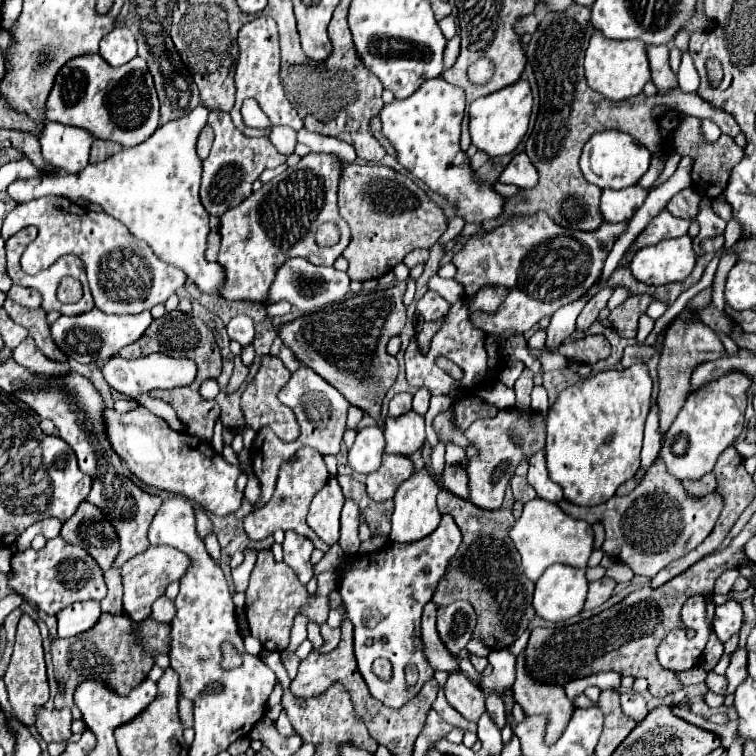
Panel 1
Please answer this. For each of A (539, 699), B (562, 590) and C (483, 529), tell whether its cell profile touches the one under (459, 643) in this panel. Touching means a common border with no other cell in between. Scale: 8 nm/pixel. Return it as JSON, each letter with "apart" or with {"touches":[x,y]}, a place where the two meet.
{"A":"apart","B":"apart","C":{"touches":[470,605]}}

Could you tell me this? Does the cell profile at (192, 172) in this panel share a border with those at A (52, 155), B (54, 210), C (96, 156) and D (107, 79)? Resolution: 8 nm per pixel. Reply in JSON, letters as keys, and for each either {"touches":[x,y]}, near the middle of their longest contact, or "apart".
{"A":{"touches":[78,172]},"B":{"touches":[146,243]},"C":{"touches":[106,158]},"D":{"touches":[143,141]}}

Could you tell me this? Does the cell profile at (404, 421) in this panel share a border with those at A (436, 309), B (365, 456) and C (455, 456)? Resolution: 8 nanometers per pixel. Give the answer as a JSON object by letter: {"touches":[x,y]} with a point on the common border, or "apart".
{"A":"apart","B":{"touches":[385,440]},"C":"apart"}

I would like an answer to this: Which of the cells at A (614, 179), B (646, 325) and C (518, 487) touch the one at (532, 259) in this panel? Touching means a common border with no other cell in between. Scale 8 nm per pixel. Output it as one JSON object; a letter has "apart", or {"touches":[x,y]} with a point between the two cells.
{"A":"apart","B":"apart","C":"apart"}

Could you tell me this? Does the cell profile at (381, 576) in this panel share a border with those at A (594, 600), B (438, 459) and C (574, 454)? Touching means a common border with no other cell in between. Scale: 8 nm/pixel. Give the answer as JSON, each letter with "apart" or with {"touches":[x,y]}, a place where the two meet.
{"A":"apart","B":"apart","C":"apart"}

